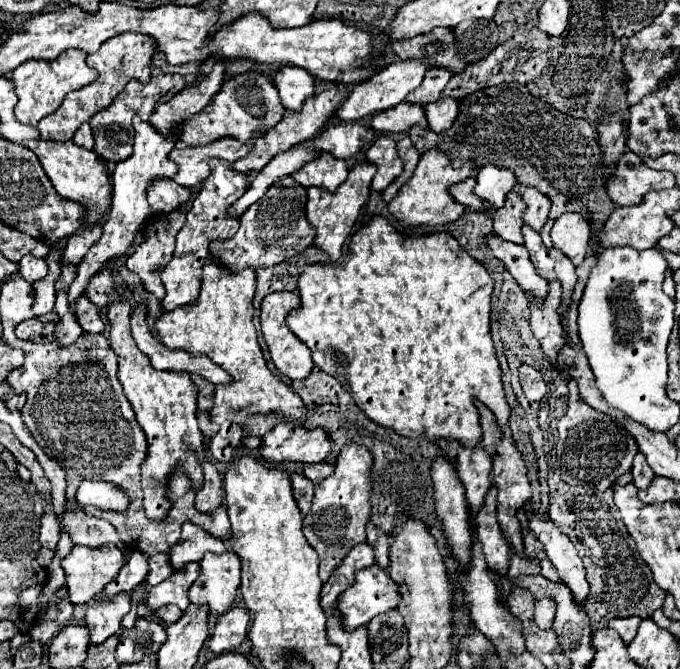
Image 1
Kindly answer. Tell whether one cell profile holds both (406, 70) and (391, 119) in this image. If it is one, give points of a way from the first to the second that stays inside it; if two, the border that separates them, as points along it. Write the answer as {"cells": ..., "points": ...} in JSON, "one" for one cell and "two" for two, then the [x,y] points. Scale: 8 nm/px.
{"cells":"two","points":[[369,119],[374,114],[392,109],[394,106],[405,101]]}

